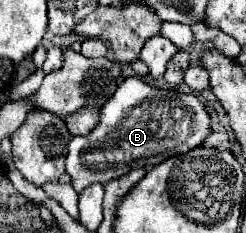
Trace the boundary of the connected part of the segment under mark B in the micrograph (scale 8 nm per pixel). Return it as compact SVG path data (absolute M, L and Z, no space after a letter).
M125 78L115 96L103 106L101 122L91 136L75 136L69 142L67 174L79 194L85 186L119 178L133 168L157 166L167 156L185 154L205 144L211 134L211 116L195 94L183 94L173 88L161 90L141 78Z

